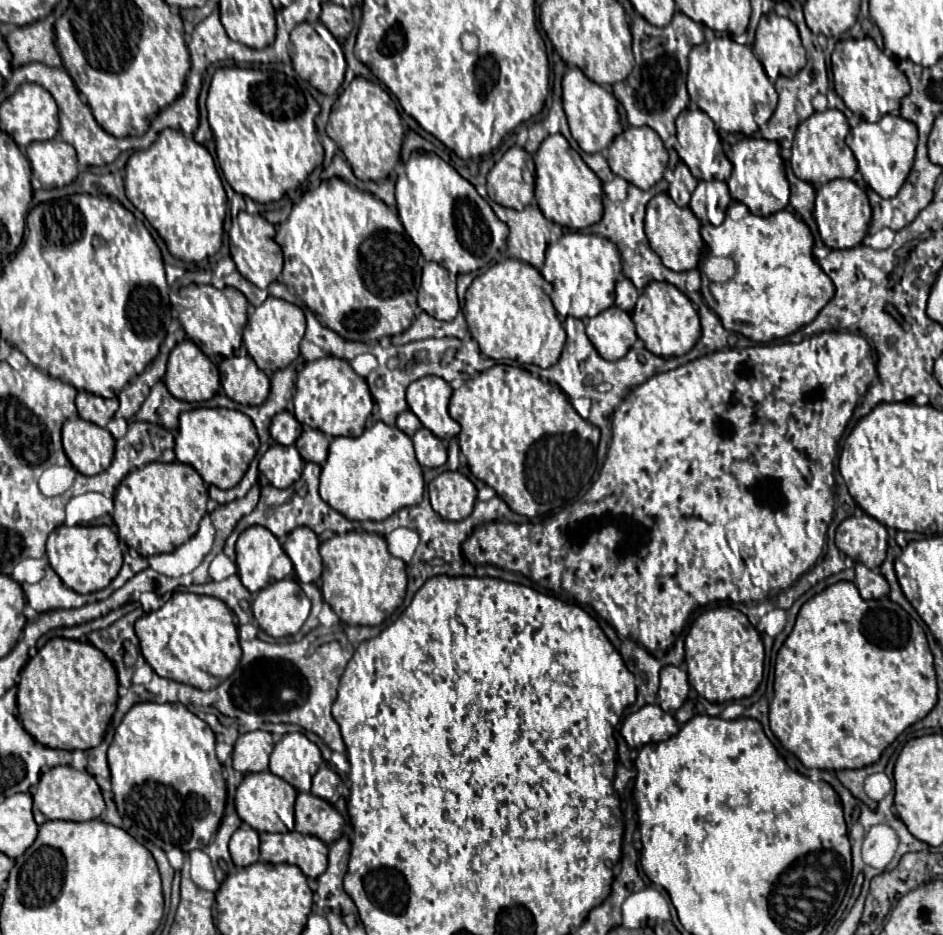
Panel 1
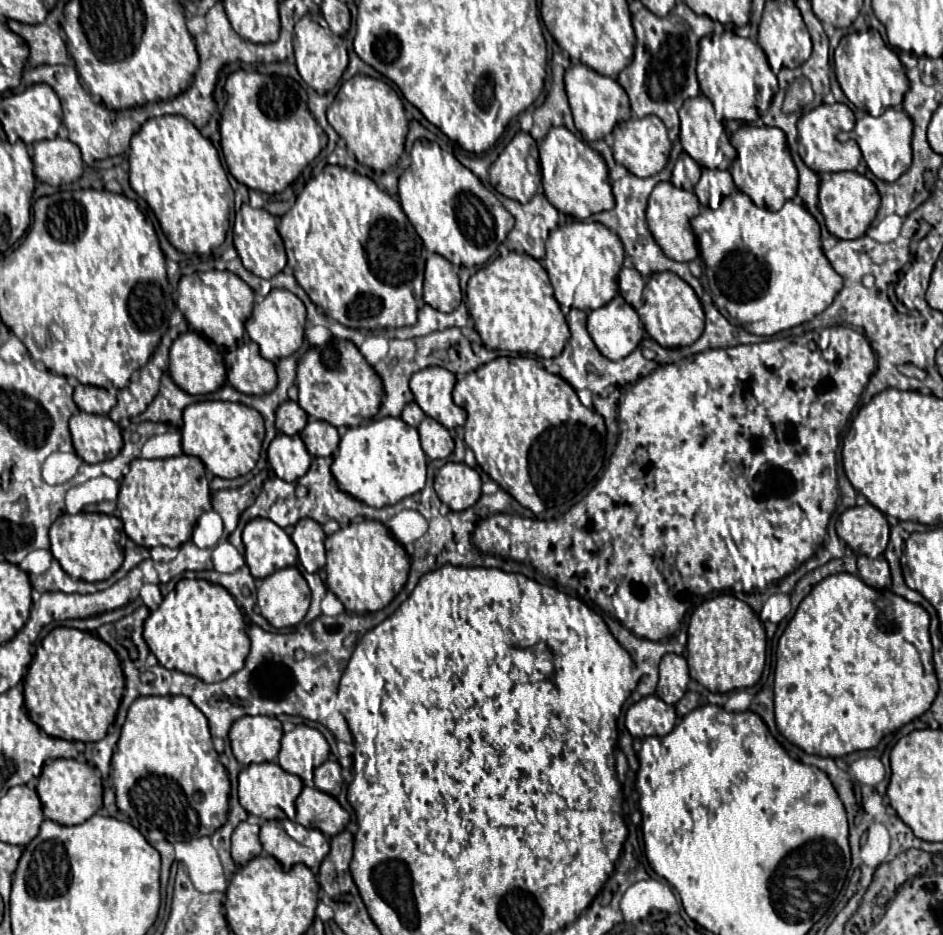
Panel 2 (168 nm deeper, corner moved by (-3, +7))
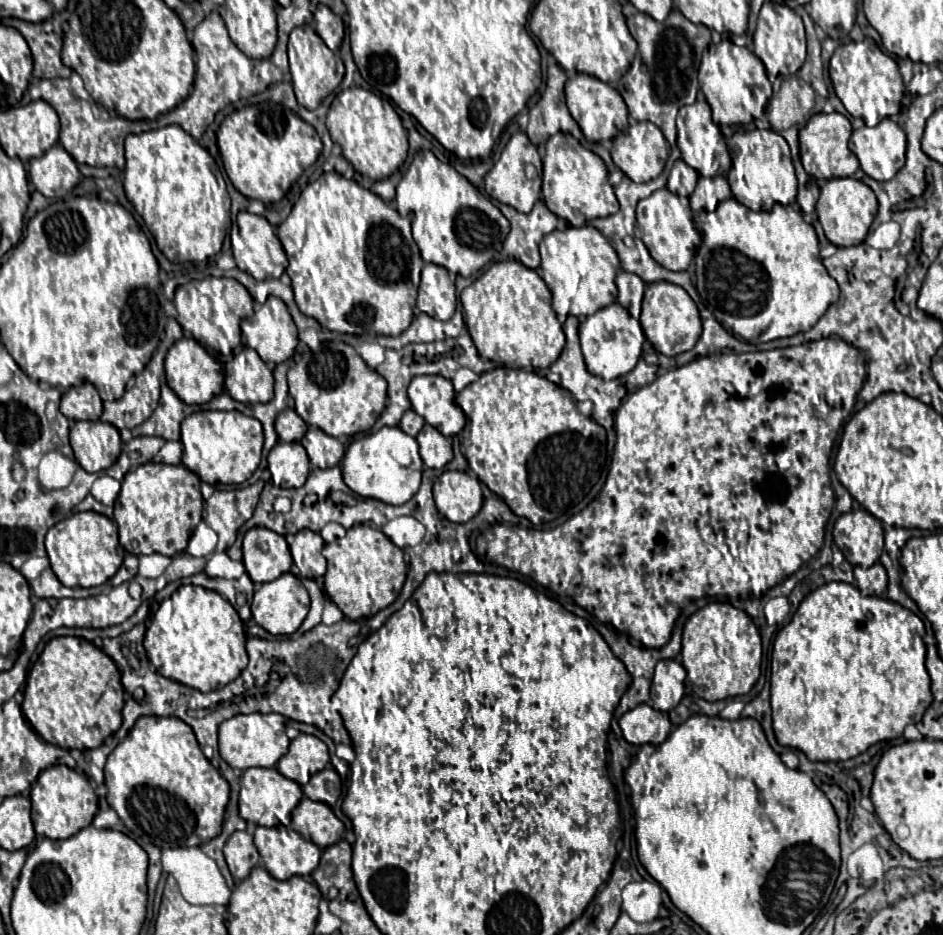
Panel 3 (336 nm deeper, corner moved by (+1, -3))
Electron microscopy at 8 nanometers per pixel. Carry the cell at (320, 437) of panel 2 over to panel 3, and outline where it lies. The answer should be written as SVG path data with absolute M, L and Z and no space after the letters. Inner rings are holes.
M309 428L307 434L301 438L301 444L315 468L331 468L339 464L345 454L345 446L319 428Z

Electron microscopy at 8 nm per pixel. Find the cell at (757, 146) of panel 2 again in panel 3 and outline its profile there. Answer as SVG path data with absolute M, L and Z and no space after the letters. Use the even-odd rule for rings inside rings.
M753 130L733 134L727 142L731 152L731 170L727 174L735 200L755 212L769 212L773 204L793 204L797 196L797 178L791 164L787 142L773 130Z

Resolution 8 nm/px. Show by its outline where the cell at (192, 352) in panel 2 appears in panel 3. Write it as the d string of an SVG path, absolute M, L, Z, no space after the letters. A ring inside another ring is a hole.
M181 338L171 346L165 356L165 372L171 390L175 390L175 394L179 394L179 398L183 398L187 404L205 404L223 392L221 364L215 362L193 338Z

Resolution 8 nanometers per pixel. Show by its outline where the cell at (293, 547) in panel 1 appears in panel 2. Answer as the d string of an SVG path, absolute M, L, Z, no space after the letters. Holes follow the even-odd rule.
M303 518L299 524L295 524L295 530L291 534L297 550L299 550L299 562L307 572L319 572L325 566L325 532L323 528L311 520Z

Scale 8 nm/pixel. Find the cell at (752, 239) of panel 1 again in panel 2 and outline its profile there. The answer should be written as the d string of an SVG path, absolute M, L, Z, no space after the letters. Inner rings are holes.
M735 190L731 196L725 196L725 198L723 198L723 202L721 202L721 206L719 206L717 210L702 207L701 214L695 216L695 220L691 220L691 228L693 228L695 238L697 238L697 244L699 244L699 252L701 252L701 258L703 258L701 264L703 264L705 278L707 278L707 282L709 282L709 284L707 284L707 286L709 286L709 294L711 294L715 306L717 306L729 320L739 322L739 324L741 324L747 332L751 332L751 334L773 336L773 334L777 334L777 332L781 332L781 330L787 330L787 328L793 328L793 326L799 326L799 324L803 324L803 322L813 320L817 314L821 314L821 312L833 302L833 298L837 296L837 292L843 288L843 278L833 270L833 266L829 264L829 260L827 260L825 254L823 254L819 222L807 212L807 208L803 208L803 206L791 202L791 200L787 200L781 210L771 212L771 210L767 210L767 208L755 206L753 200L751 200L747 194Z

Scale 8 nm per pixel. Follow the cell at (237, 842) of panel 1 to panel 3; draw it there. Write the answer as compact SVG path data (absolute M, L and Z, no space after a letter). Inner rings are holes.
M247 832L231 834L231 838L227 840L223 852L225 852L225 860L229 864L231 876L237 882L247 878L251 868L255 868L259 864L259 852L253 844L253 836L247 834Z

